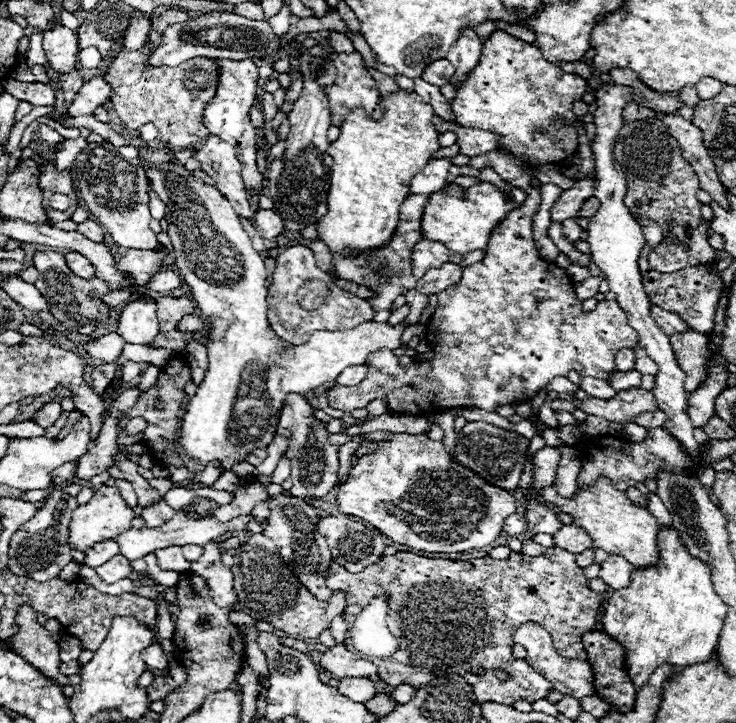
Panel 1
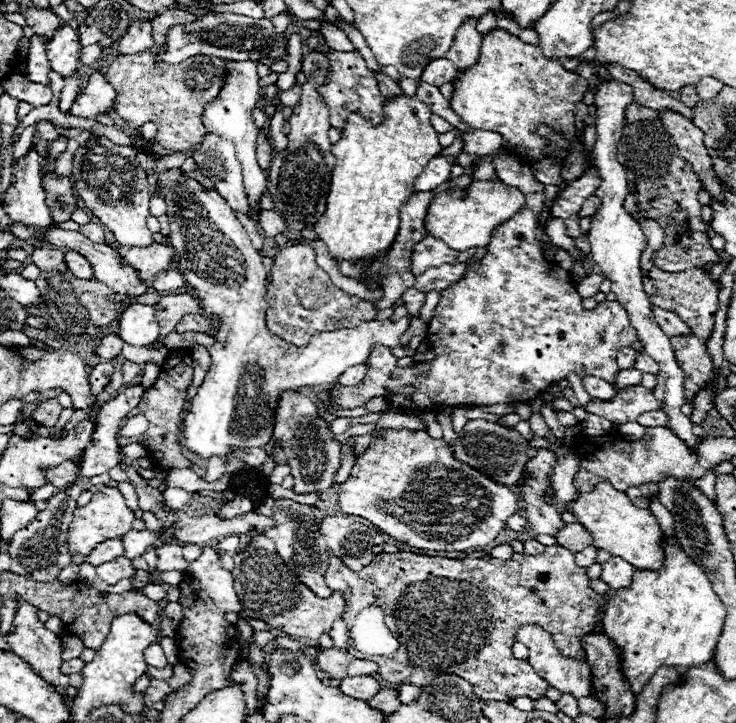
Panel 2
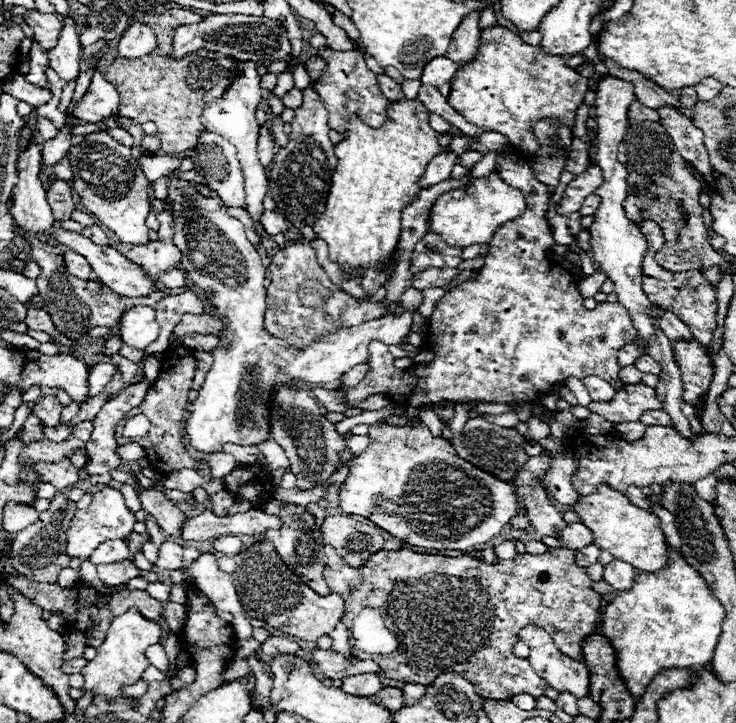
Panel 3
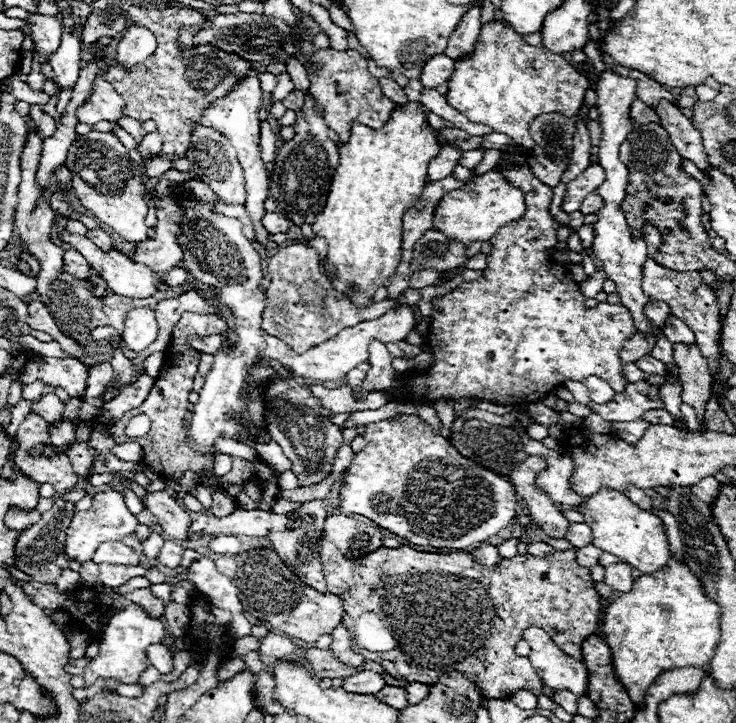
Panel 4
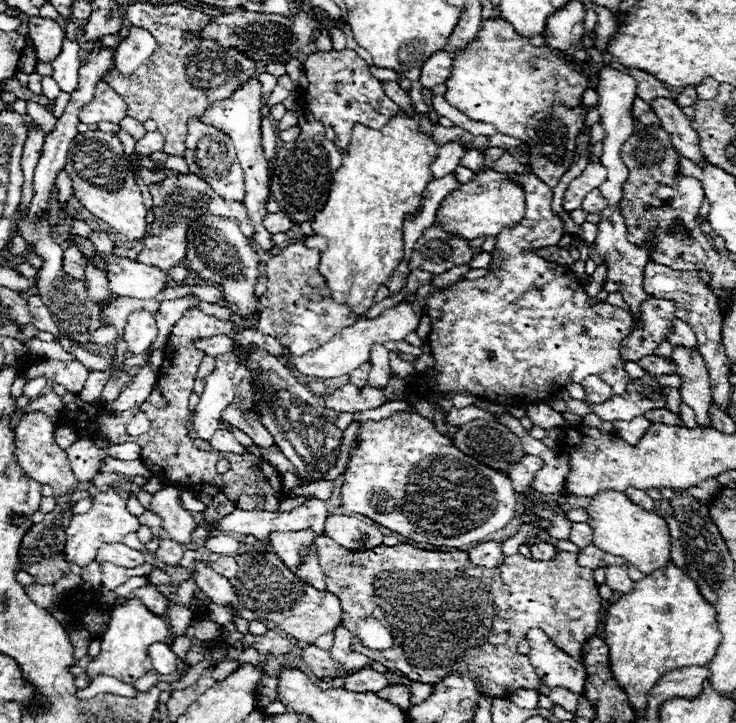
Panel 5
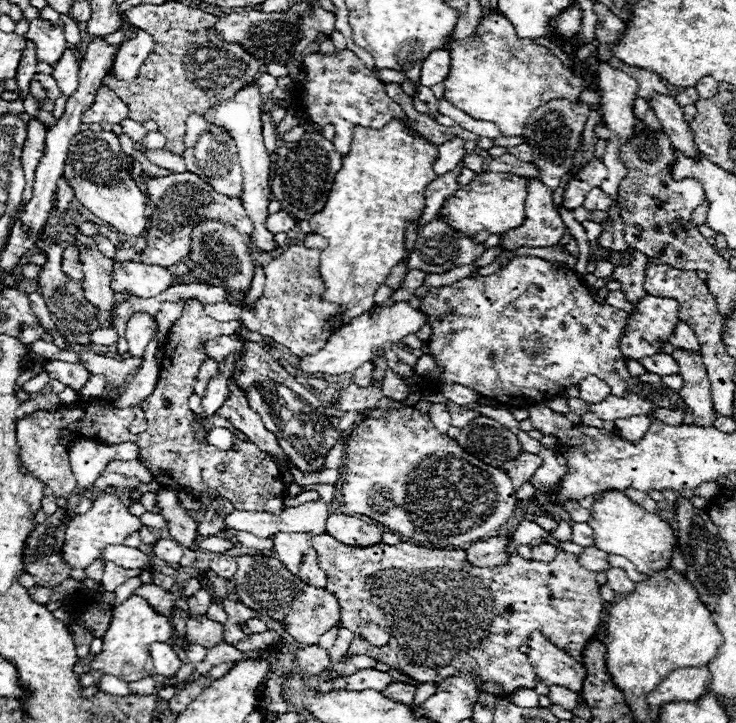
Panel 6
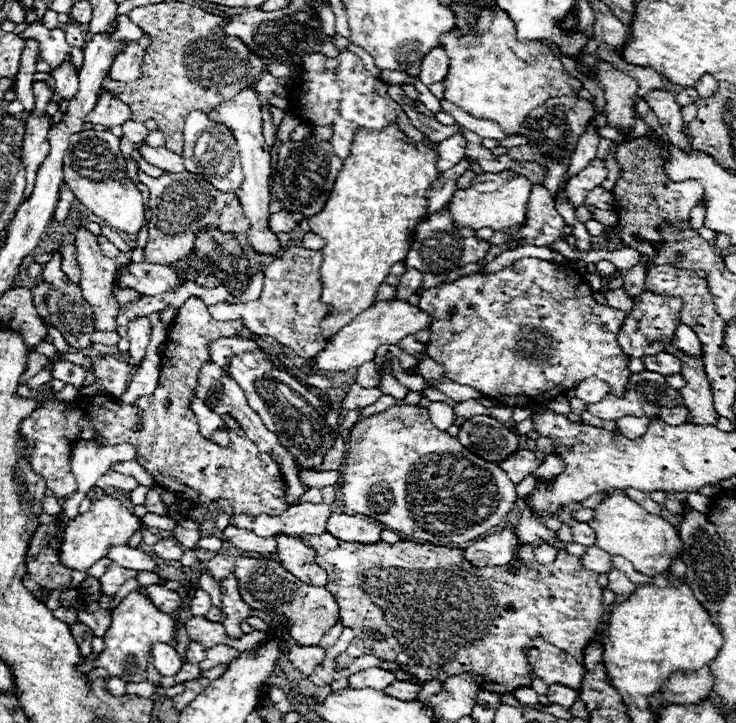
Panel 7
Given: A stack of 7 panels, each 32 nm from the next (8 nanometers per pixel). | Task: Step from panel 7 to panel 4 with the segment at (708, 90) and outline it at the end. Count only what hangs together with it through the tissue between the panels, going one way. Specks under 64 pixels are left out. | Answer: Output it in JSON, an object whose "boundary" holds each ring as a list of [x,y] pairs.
{"boundary":[[[706,78],[704,84],[696,86],[698,100],[712,100],[718,92],[720,92],[720,82],[716,82],[714,78]]]}

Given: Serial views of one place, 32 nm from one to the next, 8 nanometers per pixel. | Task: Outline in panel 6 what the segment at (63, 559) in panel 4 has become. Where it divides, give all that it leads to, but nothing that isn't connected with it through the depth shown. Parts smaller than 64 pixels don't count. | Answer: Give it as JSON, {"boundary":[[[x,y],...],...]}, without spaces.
{"boundary":[[[58,508],[44,524],[38,524],[26,540],[24,568],[40,586],[56,588],[70,578],[70,566],[62,560],[64,530],[68,522],[66,508]]]}

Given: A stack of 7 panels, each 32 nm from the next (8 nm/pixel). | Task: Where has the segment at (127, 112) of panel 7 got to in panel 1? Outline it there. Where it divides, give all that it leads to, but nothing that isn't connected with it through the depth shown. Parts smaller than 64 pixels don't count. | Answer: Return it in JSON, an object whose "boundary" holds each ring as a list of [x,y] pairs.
{"boundary":[[[94,76],[80,88],[80,92],[76,94],[74,102],[68,108],[68,114],[70,116],[92,116],[98,106],[104,106],[106,102],[110,102],[112,94],[114,92],[110,84],[106,84],[102,76]]]}

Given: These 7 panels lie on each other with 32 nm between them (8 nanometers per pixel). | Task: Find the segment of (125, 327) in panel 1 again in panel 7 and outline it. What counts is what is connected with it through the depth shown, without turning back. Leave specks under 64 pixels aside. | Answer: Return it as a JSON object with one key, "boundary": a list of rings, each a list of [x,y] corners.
{"boundary":[[[138,318],[134,322],[130,322],[128,326],[128,340],[130,340],[130,364],[132,366],[140,366],[144,356],[146,356],[146,346],[150,342],[150,334],[152,334],[152,324],[148,322],[148,318]]]}

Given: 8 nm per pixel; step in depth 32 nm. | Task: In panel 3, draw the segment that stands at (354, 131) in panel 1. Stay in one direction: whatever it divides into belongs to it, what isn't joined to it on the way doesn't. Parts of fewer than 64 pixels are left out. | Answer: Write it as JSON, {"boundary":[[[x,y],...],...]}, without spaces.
{"boundary":[[[392,102],[388,110],[388,122],[382,128],[370,128],[360,118],[350,118],[348,136],[336,144],[338,166],[332,174],[326,210],[312,226],[316,236],[326,240],[330,260],[350,266],[350,272],[342,272],[342,276],[358,280],[366,296],[372,296],[394,270],[390,258],[400,238],[402,210],[420,192],[418,178],[426,172],[428,162],[442,152],[438,132],[430,128],[422,102]]]}

